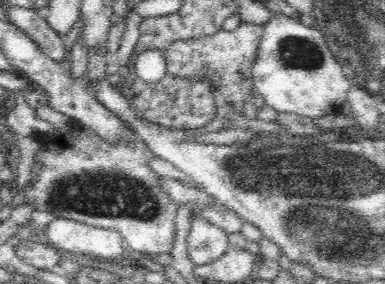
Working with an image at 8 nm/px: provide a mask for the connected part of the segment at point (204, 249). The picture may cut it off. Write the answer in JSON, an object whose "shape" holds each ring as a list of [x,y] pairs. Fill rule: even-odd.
{"shape":[[[199,213],[192,216],[188,232],[187,253],[195,267],[207,266],[223,257],[229,250],[228,234],[218,226],[211,224]]]}

